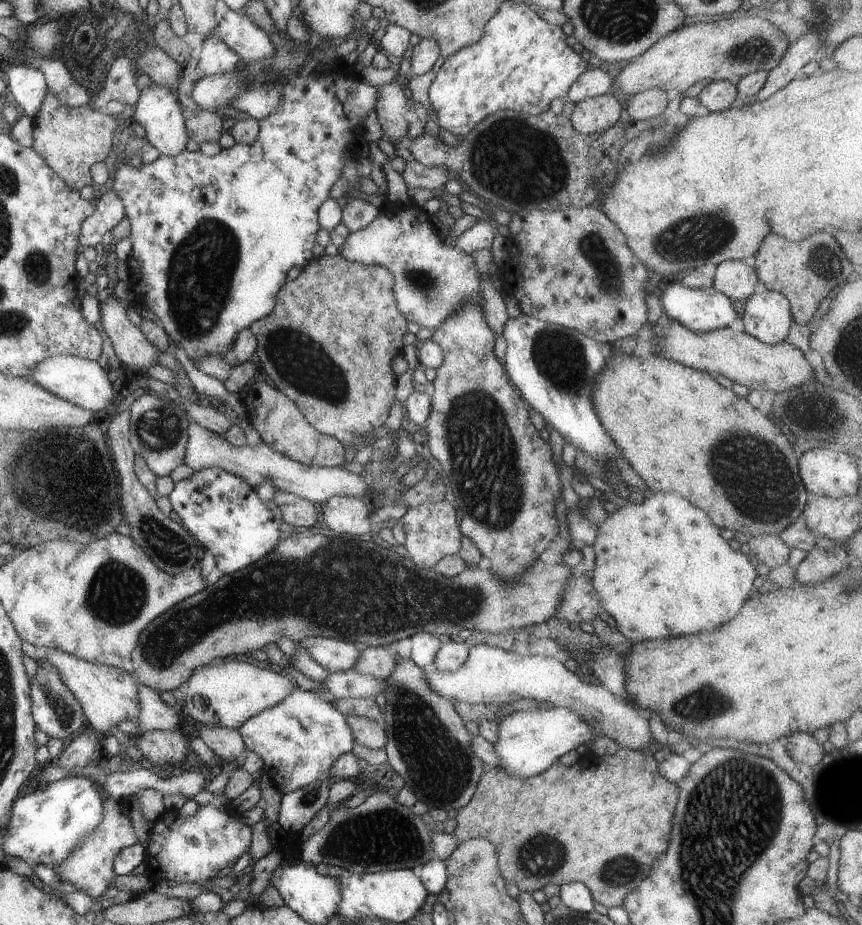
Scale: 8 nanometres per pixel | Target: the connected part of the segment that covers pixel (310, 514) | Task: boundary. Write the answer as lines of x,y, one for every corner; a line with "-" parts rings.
276,490
273,502
282,510
284,523
296,530
308,531
318,521
318,506
284,490

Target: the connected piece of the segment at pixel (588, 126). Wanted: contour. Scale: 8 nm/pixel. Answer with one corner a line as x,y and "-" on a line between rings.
605,93
591,98
584,98
576,103
571,122
576,131
592,135
604,132
624,118
620,97

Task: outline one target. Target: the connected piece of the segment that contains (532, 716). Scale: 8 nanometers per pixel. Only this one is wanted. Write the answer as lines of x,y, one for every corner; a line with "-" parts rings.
539,708
514,712
502,719
494,752
501,761
501,770
510,776
531,778
545,772
559,758
581,745
590,746
592,738
602,736
590,728
590,724
568,708

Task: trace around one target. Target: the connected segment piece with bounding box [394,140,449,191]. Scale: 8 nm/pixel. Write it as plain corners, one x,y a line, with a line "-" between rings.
396,142
394,144
395,156
402,158
405,162
405,170
401,175
407,188
424,188
430,191
445,190
449,181
448,169
445,167
426,167
412,158
408,148
408,142

